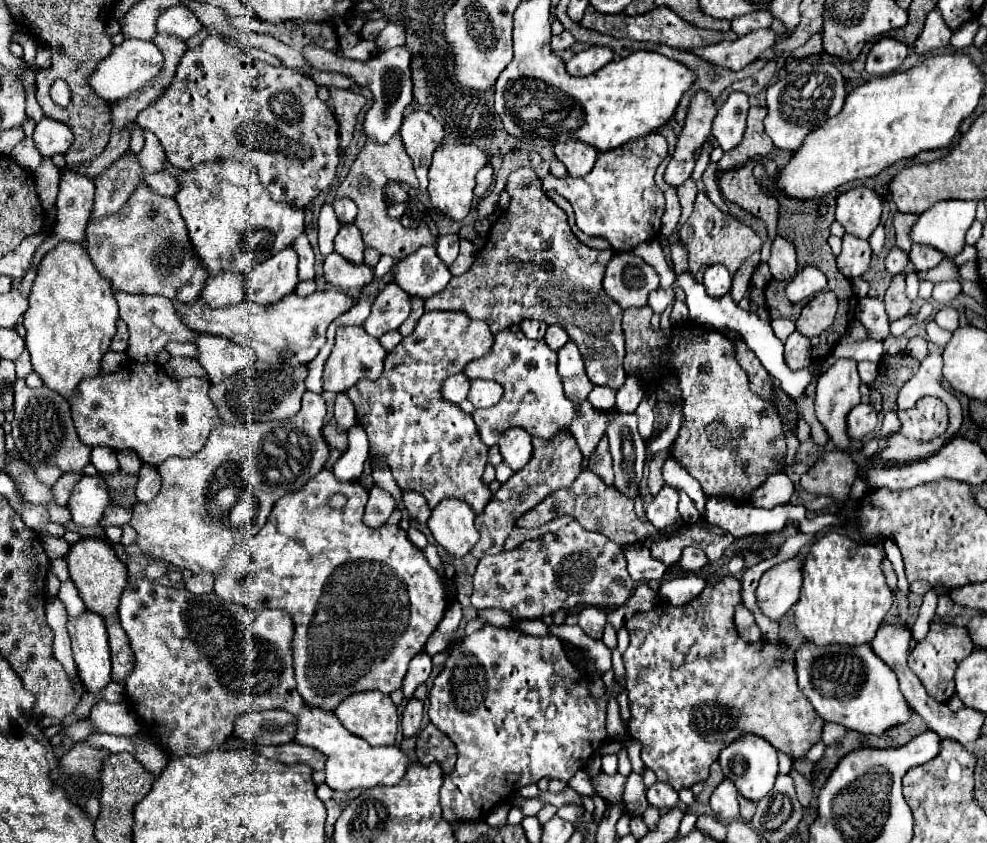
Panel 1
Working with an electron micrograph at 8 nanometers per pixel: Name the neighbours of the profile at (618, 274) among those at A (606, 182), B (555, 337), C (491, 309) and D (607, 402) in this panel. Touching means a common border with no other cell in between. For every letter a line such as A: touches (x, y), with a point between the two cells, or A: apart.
A: touches (622, 251)
B: apart
C: touches (603, 287)
D: apart

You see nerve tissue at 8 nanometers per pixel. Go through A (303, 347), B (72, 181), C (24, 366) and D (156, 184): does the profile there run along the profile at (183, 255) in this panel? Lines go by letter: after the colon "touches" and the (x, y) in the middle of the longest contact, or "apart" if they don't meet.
A: touches (190, 302)
B: touches (84, 232)
C: apart
D: touches (156, 192)

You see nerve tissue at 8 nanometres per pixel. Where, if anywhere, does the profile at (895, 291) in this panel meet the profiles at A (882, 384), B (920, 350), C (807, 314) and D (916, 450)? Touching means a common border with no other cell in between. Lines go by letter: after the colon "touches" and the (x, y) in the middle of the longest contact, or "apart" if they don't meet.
A: apart
B: apart
C: apart
D: apart

